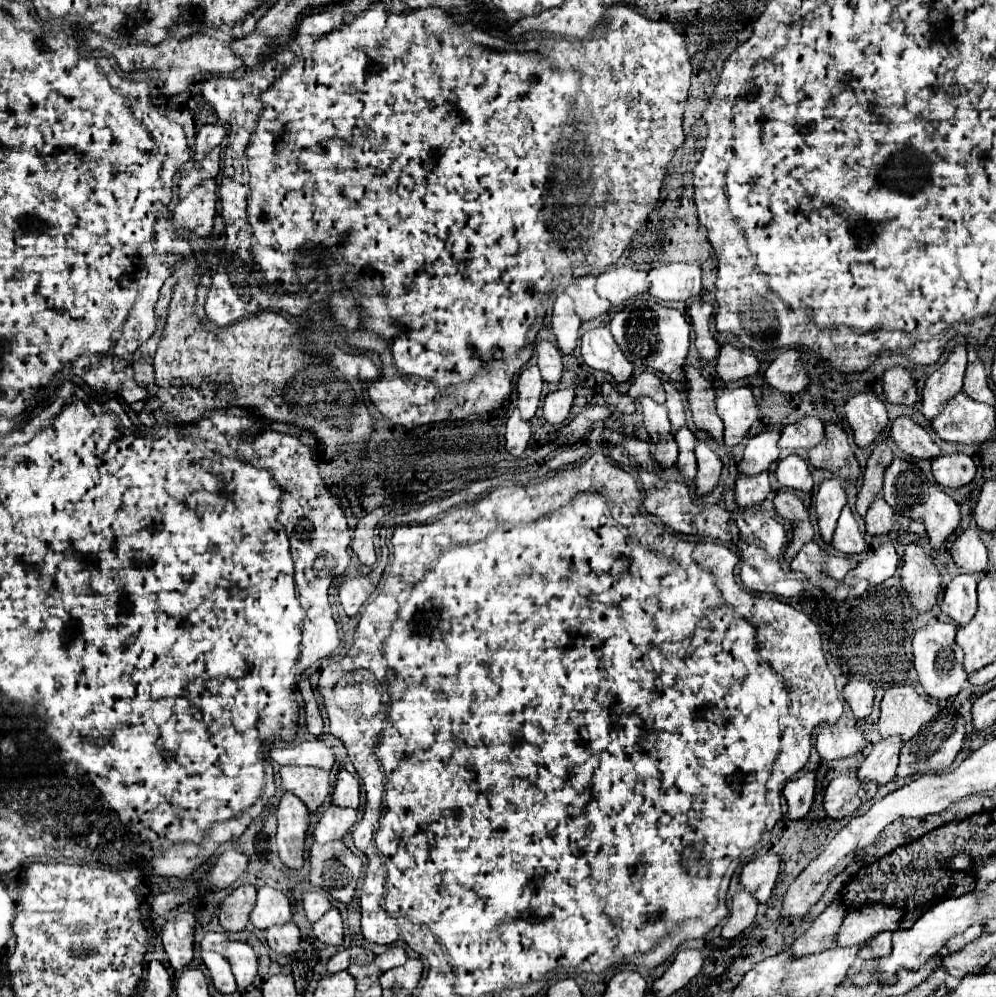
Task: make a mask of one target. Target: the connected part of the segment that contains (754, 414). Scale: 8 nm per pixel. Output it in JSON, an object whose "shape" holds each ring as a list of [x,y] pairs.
{"shape":[[[739,387],[739,389],[719,393],[715,403],[717,403],[717,413],[719,413],[719,417],[721,417],[723,425],[725,425],[725,447],[735,447],[737,443],[741,443],[745,439],[751,425],[759,419],[755,397],[753,397],[749,387]]]}

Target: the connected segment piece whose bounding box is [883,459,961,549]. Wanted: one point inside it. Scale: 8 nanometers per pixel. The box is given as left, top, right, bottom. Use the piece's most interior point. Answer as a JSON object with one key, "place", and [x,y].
{"place":[906,489]}

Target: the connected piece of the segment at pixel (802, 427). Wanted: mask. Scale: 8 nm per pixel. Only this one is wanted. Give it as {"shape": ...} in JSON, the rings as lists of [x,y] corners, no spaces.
{"shape":[[[807,417],[793,425],[787,425],[779,437],[779,449],[813,449],[821,443],[825,435],[825,427],[819,419]]]}

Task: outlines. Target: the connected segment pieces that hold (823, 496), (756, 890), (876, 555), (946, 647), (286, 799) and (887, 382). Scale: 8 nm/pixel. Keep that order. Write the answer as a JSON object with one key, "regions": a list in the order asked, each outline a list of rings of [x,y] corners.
{"regions":[[[[827,479],[819,485],[817,499],[815,499],[815,513],[817,513],[819,533],[825,543],[831,543],[835,523],[839,519],[841,509],[845,507],[845,503],[847,503],[847,497],[837,479]]],[[[765,855],[755,857],[743,867],[739,881],[743,889],[757,899],[757,903],[765,903],[769,899],[779,875],[779,863],[781,861],[777,855]]],[[[885,543],[877,551],[873,551],[867,559],[863,559],[853,571],[849,571],[849,575],[853,579],[865,579],[869,581],[869,587],[875,587],[881,585],[885,579],[893,577],[897,565],[899,565],[899,557],[895,553],[895,545]]],[[[935,623],[917,631],[913,639],[913,665],[919,675],[919,683],[923,685],[923,691],[937,701],[955,697],[967,681],[967,673],[963,671],[963,653],[955,643],[955,631],[957,627],[953,623]]],[[[283,793],[281,803],[277,807],[277,823],[279,823],[277,827],[279,859],[289,869],[301,869],[305,837],[309,829],[309,811],[299,797]]],[[[893,367],[883,375],[885,399],[893,405],[917,405],[917,389],[911,375],[903,367]]]]}

